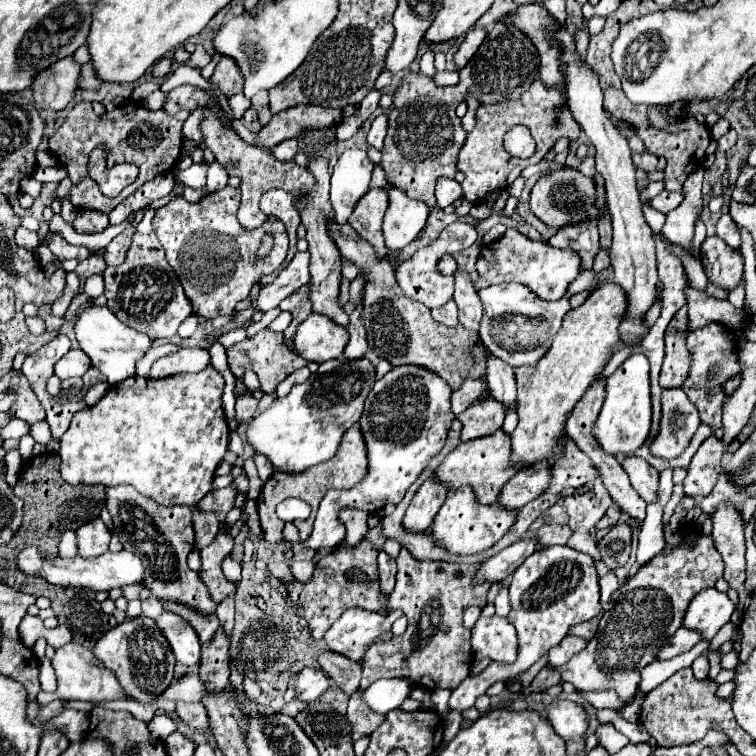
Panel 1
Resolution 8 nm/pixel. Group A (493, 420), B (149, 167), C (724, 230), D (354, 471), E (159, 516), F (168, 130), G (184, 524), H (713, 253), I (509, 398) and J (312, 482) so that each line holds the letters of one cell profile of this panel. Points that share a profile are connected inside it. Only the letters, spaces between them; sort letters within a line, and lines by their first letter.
A
B F
C
D J
E G
H
I

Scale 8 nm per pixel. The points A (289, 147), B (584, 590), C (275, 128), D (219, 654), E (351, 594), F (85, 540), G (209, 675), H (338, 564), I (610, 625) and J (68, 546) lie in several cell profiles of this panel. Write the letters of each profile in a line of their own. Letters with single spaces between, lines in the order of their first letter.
A
B
C
D G
E H
F
I
J

